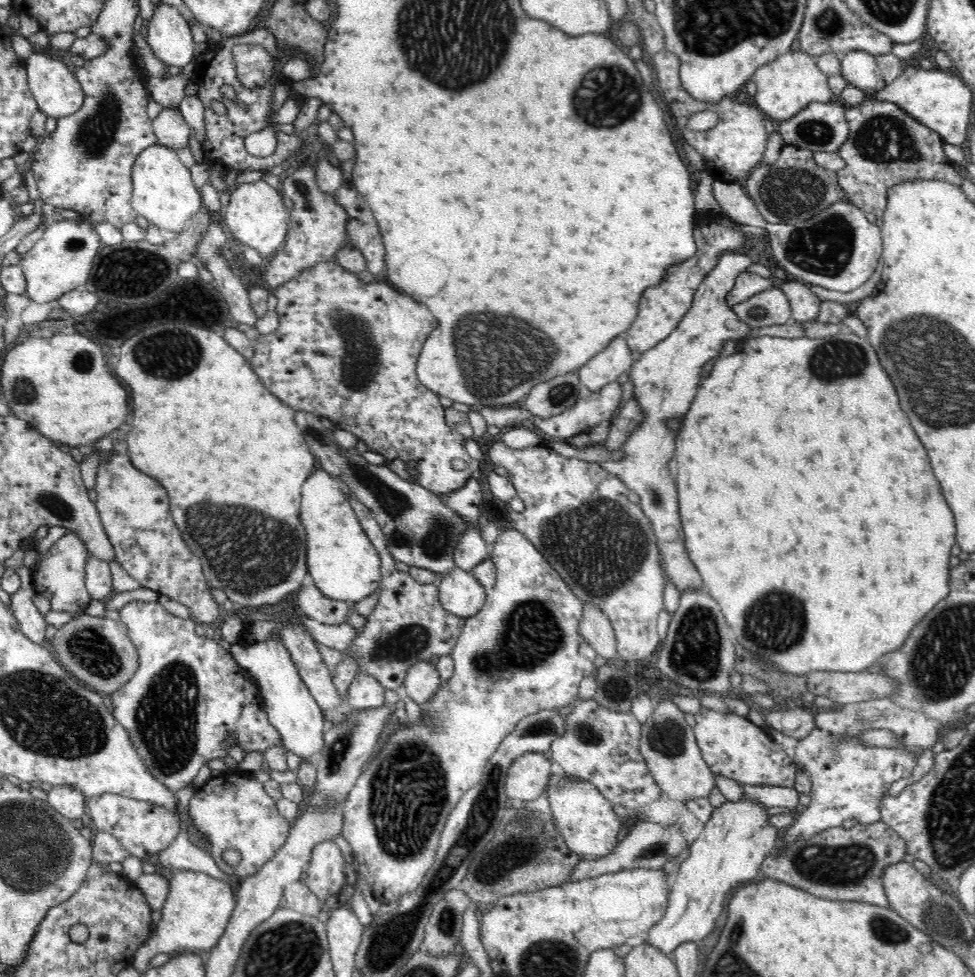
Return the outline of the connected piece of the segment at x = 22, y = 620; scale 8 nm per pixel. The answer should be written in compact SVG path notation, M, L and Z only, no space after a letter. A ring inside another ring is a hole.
M23 565L22 567L16 567L16 573L20 577L20 590L14 596L10 594L9 608L13 611L13 616L18 619L20 630L32 642L40 646L46 646L48 644L46 639L48 623L32 601L32 596L36 592L31 569Z

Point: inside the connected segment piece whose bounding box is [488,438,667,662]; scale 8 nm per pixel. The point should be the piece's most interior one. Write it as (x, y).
(586, 523)

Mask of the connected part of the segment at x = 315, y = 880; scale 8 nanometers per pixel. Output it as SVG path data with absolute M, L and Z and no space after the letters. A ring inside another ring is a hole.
M334 841L319 843L311 853L303 882L321 902L328 896L338 896L347 885L344 873L344 856Z

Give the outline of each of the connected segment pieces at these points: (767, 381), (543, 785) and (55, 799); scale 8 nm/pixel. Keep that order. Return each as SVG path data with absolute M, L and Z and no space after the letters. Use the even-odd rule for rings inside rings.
M845 329L838 336L831 338L816 338L810 339L806 336L803 338L796 338L790 340L790 338L772 338L772 336L760 336L756 338L747 338L740 342L740 348L736 350L734 355L727 358L719 358L720 362L716 362L714 370L712 370L712 376L710 378L704 378L701 376L700 392L696 396L696 400L692 402L686 418L684 418L684 426L682 426L682 432L678 434L676 438L676 462L678 462L678 500L680 500L680 520L682 523L685 549L697 568L699 575L702 577L704 588L712 595L712 598L716 600L716 603L720 606L724 618L727 623L730 624L730 628L734 630L734 636L736 640L750 652L754 654L760 654L760 658L764 658L766 662L770 662L772 666L780 668L782 672L788 672L788 674L794 674L794 676L804 676L810 674L810 672L875 672L879 669L880 658L886 656L888 652L894 652L898 650L908 634L914 630L914 626L918 626L918 622L938 604L943 598L948 596L950 592L950 585L948 582L948 570L950 570L950 554L952 554L952 546L954 546L954 534L956 534L956 523L954 523L954 513L952 509L946 503L944 493L942 493L942 487L938 479L934 476L932 466L930 466L930 460L928 460L928 454L922 446L922 442L918 440L916 432L912 430L906 414L900 412L900 404L898 404L898 394L888 378L888 374L884 372L884 368L880 366L880 360L877 356L877 352L870 345L870 342L866 337L856 336L854 333ZM858 380L870 380L870 388L838 388L838 386L850 386L850 384L856 384ZM778 602L790 602L790 604L802 604L802 606L774 606Z
M524 753L511 762L506 772L506 794L515 803L536 800L546 793L550 774L552 764L544 753Z
M58 786L52 787L47 792L47 800L50 806L62 814L65 818L74 822L77 819L82 819L87 813L86 796L82 791L72 787Z

